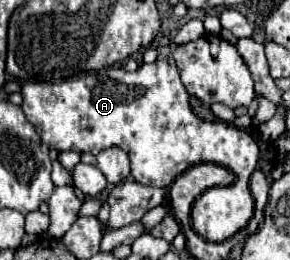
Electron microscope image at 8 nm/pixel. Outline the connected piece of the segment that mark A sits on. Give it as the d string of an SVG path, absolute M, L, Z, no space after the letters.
M156 59L154 63L140 65L134 73L128 73L122 67L108 67L102 71L88 73L82 79L68 79L56 83L29 81L22 87L20 95L24 97L24 115L50 149L78 153L90 151L98 155L100 151L116 145L130 155L130 174L138 183L144 185L168 187L170 181L174 181L192 165L208 161L224 165L236 177L248 179L258 163L258 145L246 129L238 129L232 123L204 123L192 113L188 93L180 81L180 75L176 67L170 65L166 59Z

